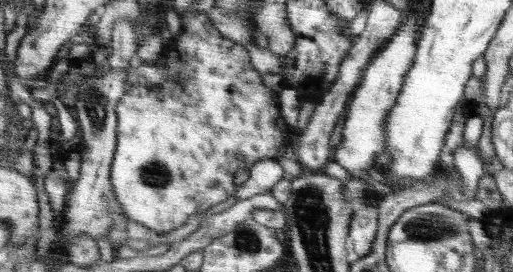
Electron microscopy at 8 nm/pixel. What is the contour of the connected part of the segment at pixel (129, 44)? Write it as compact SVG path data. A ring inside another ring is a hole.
M120 18L114 22L114 28L110 36L110 43L107 49L110 56L106 66L116 70L116 68L131 67L136 61L137 45L134 37L134 24L130 20Z

